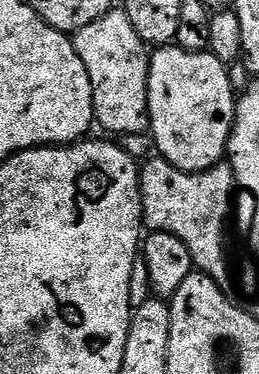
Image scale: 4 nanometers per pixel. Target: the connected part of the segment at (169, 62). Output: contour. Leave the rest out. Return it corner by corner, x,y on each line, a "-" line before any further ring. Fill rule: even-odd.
172,43
156,48
150,54
149,67
149,113
151,128
149,137
155,140
158,156
186,173
201,173
212,169
226,158
227,144
235,122
237,92
230,85
228,66
209,51
194,53
180,49

